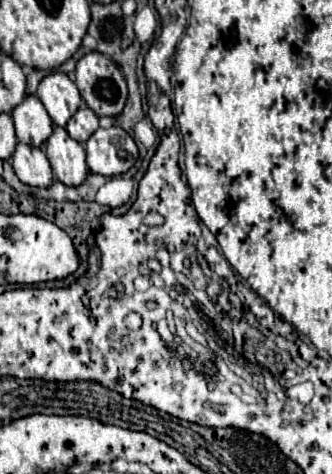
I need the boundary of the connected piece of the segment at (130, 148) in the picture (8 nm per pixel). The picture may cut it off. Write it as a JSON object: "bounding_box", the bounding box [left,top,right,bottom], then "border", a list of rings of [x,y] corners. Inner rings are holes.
{"bounding_box":[84,126,138,176],"border":[[[118,126],[98,128],[84,148],[90,172],[102,176],[120,176],[128,172],[138,158],[136,142]]]}

